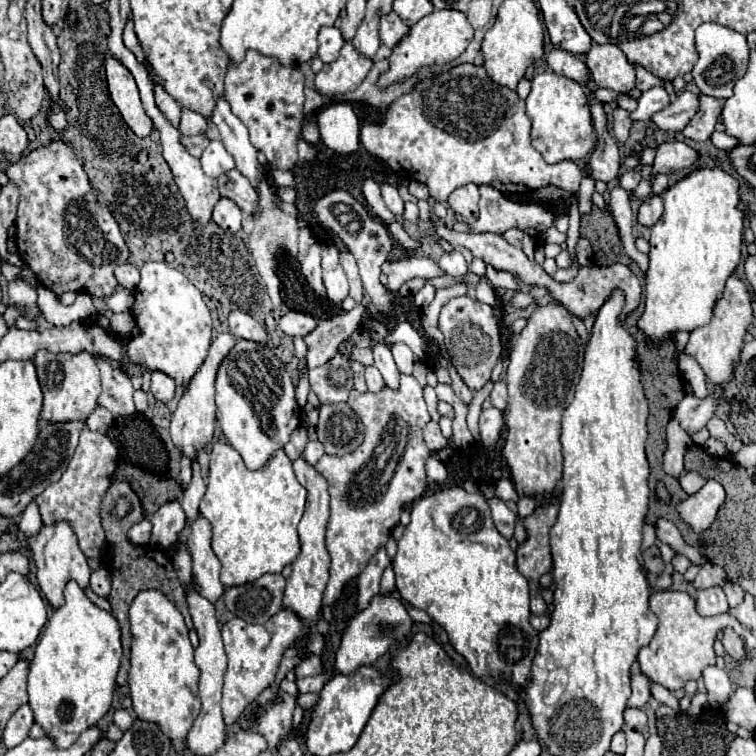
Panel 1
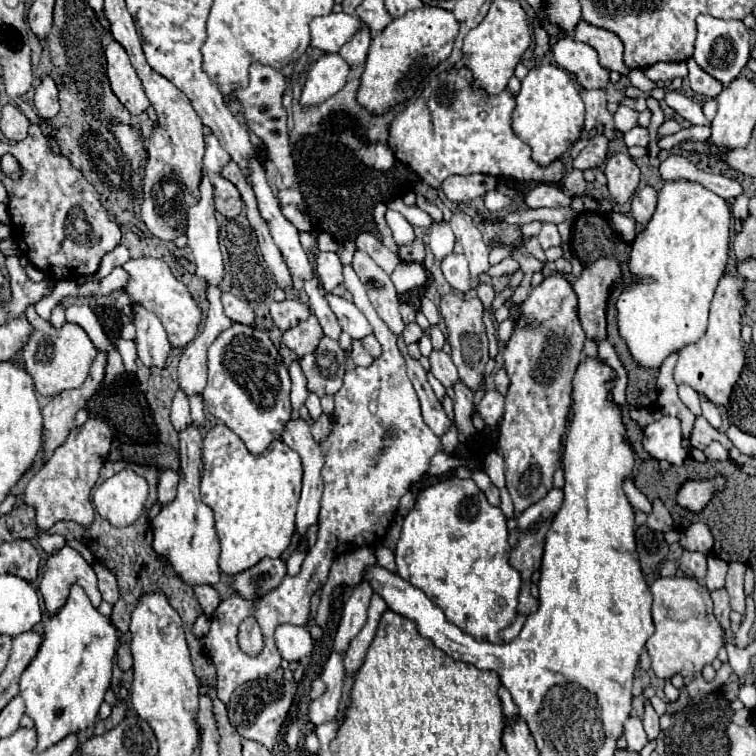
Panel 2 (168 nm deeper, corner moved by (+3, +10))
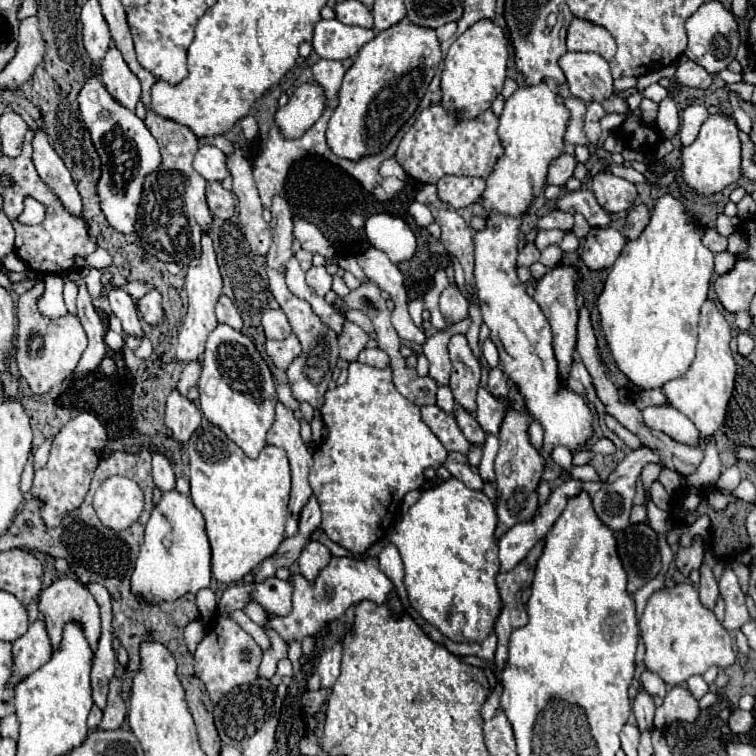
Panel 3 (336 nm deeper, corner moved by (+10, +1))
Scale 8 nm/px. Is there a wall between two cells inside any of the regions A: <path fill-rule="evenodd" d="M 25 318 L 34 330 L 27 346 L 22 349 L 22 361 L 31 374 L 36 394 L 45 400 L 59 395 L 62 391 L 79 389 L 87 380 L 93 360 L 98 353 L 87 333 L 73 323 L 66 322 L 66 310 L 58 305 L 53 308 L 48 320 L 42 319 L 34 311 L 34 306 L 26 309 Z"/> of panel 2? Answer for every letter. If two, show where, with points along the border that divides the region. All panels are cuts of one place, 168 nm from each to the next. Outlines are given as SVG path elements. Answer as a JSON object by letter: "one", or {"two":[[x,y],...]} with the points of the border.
{"A":{"two":[[47,321],[56,328],[66,323]]}}

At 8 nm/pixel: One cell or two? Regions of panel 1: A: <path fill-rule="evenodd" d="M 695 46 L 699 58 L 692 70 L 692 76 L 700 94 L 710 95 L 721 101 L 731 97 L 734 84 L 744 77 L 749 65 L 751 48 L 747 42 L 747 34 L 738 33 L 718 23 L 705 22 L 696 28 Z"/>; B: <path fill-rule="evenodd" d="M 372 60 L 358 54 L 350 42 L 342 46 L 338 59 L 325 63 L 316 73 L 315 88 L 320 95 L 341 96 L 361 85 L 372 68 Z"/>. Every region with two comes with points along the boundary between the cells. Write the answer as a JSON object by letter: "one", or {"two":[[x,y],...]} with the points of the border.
{"A":"one","B":"one"}

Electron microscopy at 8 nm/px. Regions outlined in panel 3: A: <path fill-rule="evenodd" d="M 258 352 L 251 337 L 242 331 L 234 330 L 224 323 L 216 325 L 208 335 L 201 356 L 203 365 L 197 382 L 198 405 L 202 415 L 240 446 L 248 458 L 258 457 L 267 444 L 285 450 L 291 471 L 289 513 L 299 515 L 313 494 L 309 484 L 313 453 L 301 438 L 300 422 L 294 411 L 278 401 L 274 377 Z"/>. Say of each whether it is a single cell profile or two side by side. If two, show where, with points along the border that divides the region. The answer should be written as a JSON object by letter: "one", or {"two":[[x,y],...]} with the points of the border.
{"A":{"two":[[277,400],[274,407],[274,418],[266,433],[267,443]]}}

